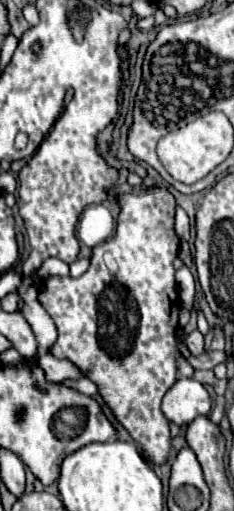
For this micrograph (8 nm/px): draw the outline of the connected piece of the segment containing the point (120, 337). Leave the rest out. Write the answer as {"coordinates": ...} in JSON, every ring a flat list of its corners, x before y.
{"coordinates":[[150,186,142,188,142,192,118,194,116,202,120,206,116,234,92,248,90,268,80,278,48,278,42,284,38,298,58,328,58,340,50,352,56,358,72,360,92,382,98,384,100,394,106,398,122,426,140,444,144,456,152,464,160,466,166,462,170,452,170,430,168,420,160,410,160,402,168,388,176,382,176,328,180,300,172,262,180,248,180,238,174,230,174,212,178,204,164,186]]}

